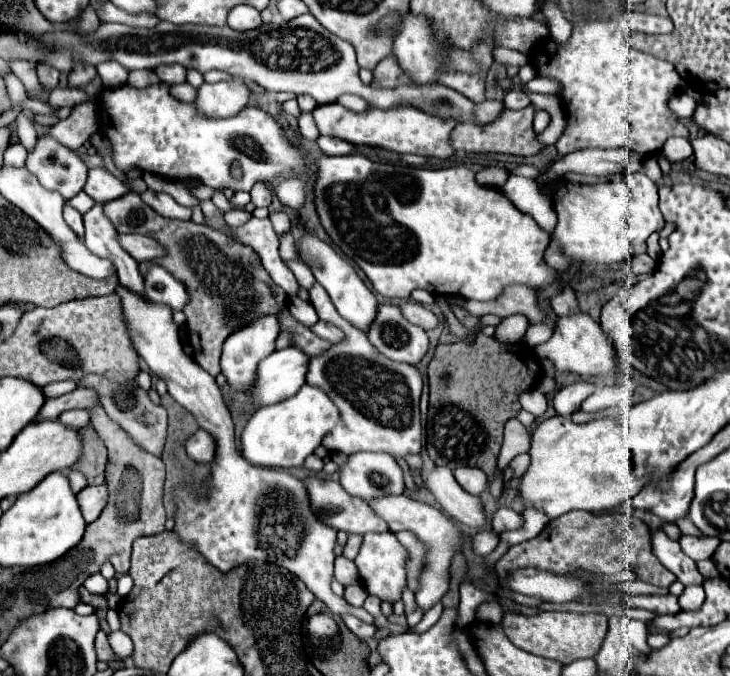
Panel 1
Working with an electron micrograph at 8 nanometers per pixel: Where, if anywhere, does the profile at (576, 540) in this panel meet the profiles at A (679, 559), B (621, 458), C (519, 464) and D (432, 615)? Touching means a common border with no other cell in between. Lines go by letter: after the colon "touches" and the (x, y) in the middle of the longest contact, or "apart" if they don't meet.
A: touches (659, 559)
B: touches (583, 511)
C: apart
D: apart

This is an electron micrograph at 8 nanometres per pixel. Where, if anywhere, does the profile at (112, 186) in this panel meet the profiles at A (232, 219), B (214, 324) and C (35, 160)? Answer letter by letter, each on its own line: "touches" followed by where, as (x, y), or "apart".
A: apart
B: touches (116, 199)
C: touches (86, 179)

